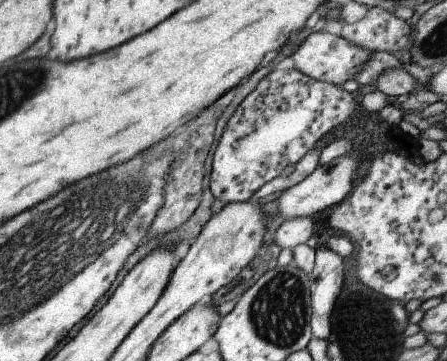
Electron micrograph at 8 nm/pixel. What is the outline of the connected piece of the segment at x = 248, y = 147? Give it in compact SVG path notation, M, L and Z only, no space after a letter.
M296 67L272 69L238 104L226 122L213 150L209 190L214 199L225 203L247 201L263 184L278 177L286 166L296 164L306 151L326 132L338 124L346 124L357 108L355 98L336 85L314 80Z

